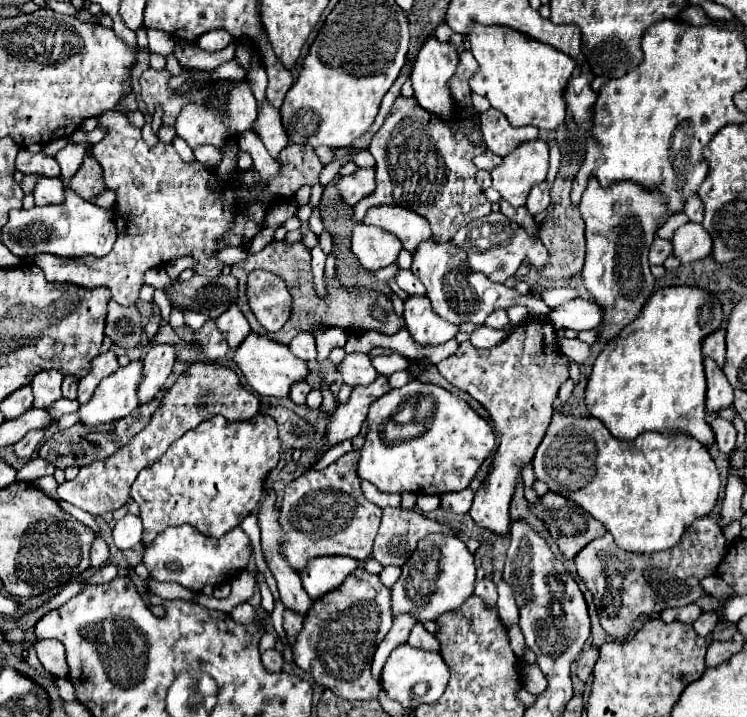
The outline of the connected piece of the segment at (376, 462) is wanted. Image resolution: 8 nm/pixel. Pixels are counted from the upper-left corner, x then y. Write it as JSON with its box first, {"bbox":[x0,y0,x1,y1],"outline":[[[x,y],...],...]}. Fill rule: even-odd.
{"bbox":[358,382,496,494],"outline":[[[408,382],[402,388],[394,388],[382,398],[378,398],[368,412],[368,434],[366,444],[362,448],[362,458],[358,462],[358,476],[368,480],[382,492],[414,492],[414,494],[444,494],[458,492],[470,486],[476,472],[484,464],[484,460],[492,454],[496,446],[496,436],[492,426],[478,416],[462,398],[456,394],[424,382]],[[434,396],[432,420],[428,422],[428,430],[422,436],[412,440],[390,442],[384,436],[384,426],[394,420],[394,416],[402,410],[402,404],[412,402],[414,398]]]}

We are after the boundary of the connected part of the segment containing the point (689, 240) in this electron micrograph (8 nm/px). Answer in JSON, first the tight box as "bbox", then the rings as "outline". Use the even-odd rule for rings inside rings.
{"bbox":[672,222,712,264],"outline":[[[688,222],[674,232],[672,244],[682,264],[690,264],[694,260],[706,258],[712,252],[712,238],[700,224],[694,222]]]}

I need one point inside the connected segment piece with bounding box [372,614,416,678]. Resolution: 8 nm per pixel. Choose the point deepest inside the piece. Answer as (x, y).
(400, 629)

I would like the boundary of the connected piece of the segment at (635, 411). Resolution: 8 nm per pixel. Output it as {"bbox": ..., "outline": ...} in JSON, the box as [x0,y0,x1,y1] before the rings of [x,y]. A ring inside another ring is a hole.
{"bbox":[586,286,722,444],"outline":[[[670,286],[658,288],[646,306],[642,308],[636,322],[628,324],[616,340],[608,342],[594,362],[588,388],[586,406],[590,416],[604,422],[604,426],[618,440],[634,440],[642,432],[686,432],[692,434],[702,444],[712,444],[714,434],[706,424],[706,376],[704,376],[704,356],[702,340],[706,334],[716,332],[722,326],[722,304],[714,294],[698,286]]]}

